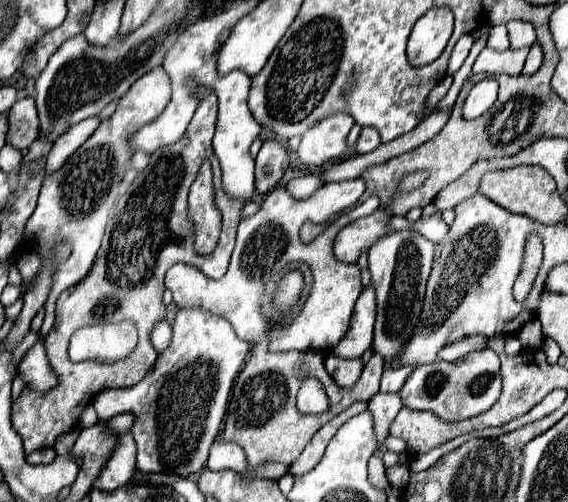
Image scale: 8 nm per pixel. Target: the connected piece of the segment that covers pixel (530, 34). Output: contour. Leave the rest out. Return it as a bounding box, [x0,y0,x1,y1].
[508,21,536,49]

